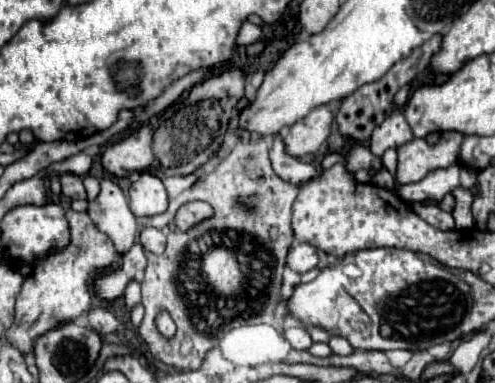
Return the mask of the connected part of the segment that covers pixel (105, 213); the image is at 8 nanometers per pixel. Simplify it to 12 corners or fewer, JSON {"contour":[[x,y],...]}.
{"contour":[[101,182],[87,214],[129,252],[139,226],[115,182]]}

